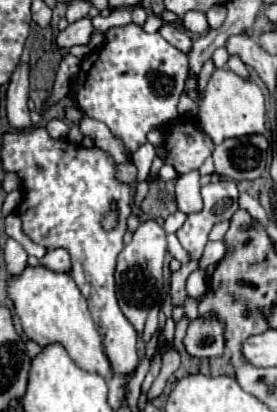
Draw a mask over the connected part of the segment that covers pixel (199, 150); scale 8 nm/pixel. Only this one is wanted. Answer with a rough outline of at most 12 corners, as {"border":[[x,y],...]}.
{"border":[[195,118],[165,130],[165,162],[177,174],[199,170],[213,142],[197,130]]}

